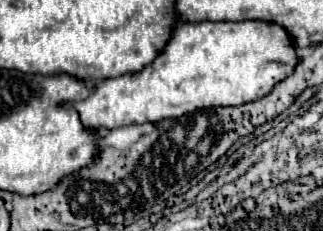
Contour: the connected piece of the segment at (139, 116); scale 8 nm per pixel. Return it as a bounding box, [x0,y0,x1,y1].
[68,20,300,130]

